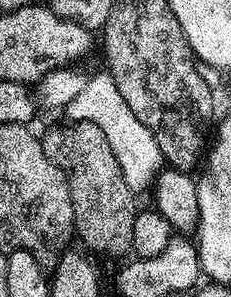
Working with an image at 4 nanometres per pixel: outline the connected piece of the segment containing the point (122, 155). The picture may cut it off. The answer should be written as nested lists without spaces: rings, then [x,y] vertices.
[[[102,71],[98,77],[87,78],[76,97],[68,104],[66,114],[72,118],[69,120],[73,124],[93,123],[104,134],[101,135],[103,142],[108,143],[110,149],[114,149],[114,157],[118,157],[122,177],[126,177],[126,185],[130,185],[133,193],[141,193],[147,187],[148,191],[155,184],[165,162],[158,142],[155,141],[154,133],[146,125],[142,125],[130,111],[130,105],[126,104],[122,93],[118,92],[111,75]]]

